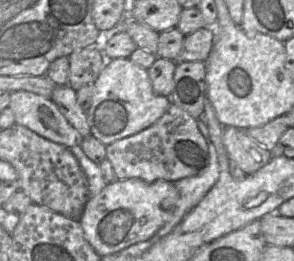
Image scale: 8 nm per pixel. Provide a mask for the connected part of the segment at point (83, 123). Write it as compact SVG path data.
M57 85L50 99L57 105L59 111L68 122L78 131L81 138L91 134L87 112L77 103L76 91L69 85Z

